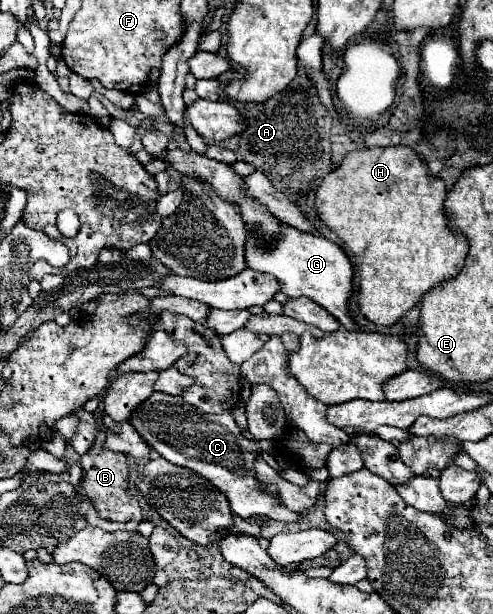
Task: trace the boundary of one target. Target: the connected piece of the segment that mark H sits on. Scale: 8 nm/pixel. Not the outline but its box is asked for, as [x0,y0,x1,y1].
[314,145,468,327]

